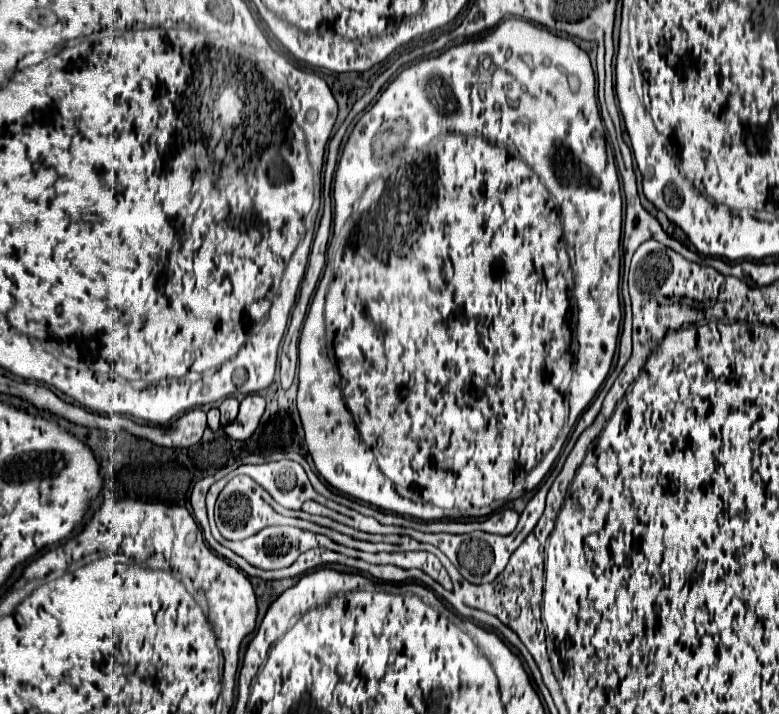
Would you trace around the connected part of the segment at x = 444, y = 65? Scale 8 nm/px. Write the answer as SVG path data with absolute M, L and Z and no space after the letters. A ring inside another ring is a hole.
M508 18L502 20L496 28L492 28L486 36L478 40L456 44L446 52L438 54L438 58L424 58L420 62L410 64L390 82L390 86L372 108L364 112L362 118L356 122L350 138L342 148L336 166L332 196L334 196L334 232L336 228L340 228L340 245L343 245L344 252L340 266L336 268L336 275L332 276L330 272L326 272L316 288L316 296L312 298L308 316L304 320L304 328L300 332L300 356L298 356L296 406L306 434L306 446L318 474L342 494L372 504L384 512L396 512L400 516L434 522L434 520L487 517L508 502L536 489L550 473L528 502L526 510L522 512L518 528L510 534L510 536L527 537L536 526L538 518L542 516L547 493L562 470L578 437L594 422L606 394L628 361L620 366L620 342L624 340L624 334L628 332L632 340L632 307L627 276L632 258L628 264L624 262L623 199L616 164L614 164L614 154L612 148L608 148L606 144L606 130L596 100L596 78L588 54L580 46L576 46L570 38L556 36L550 30L534 26L522 18ZM388 120L396 120L394 134L404 132L406 140L402 142L400 150L392 154L392 158L386 158L386 162L378 164L380 174L376 176L378 168L368 142L374 140L380 126ZM570 292L578 306L576 356L574 352L570 356L570 318L568 318ZM618 337L619 357L614 359L615 352L618 352L616 351ZM474 372L492 372L480 396L472 394Z

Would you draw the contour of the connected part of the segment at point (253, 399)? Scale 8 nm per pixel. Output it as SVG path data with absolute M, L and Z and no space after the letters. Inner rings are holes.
M248 394L240 402L240 412L232 424L224 426L224 432L234 440L248 440L256 430L260 416L264 414L264 398L258 394Z

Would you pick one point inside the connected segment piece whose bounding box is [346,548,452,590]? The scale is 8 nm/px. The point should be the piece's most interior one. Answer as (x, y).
(428, 563)

